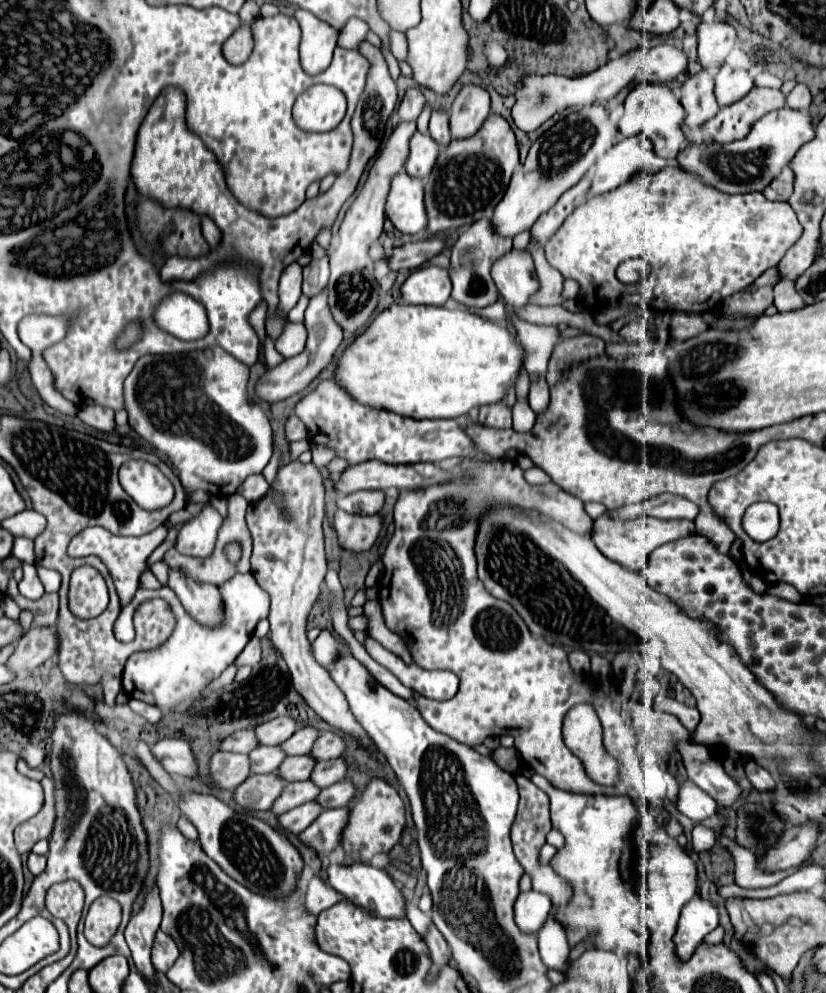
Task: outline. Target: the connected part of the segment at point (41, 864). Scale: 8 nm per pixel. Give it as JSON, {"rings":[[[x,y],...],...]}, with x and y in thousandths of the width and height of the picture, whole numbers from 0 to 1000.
{"rings":[[[35,860],[35,866],[33,866],[33,872],[35,872],[35,878],[40,880],[40,882],[45,882],[45,880],[50,880],[52,876],[54,876],[54,868],[57,868],[57,864],[54,862],[47,862],[47,860]]]}

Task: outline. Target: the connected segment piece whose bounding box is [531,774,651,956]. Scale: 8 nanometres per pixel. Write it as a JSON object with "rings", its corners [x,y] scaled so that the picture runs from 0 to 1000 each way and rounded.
{"rings":[[[648,779],[645,790],[650,794],[655,794],[665,804],[667,804],[667,828],[669,834],[674,834],[682,842],[684,842],[684,852],[672,860],[672,864],[667,866],[667,872],[672,874],[674,880],[679,880],[682,884],[686,884],[686,888],[694,892],[694,904],[684,914],[669,914],[669,922],[684,933],[686,937],[686,945],[689,945],[689,953],[694,955],[699,949],[703,949],[713,939],[712,944],[715,947],[711,951],[717,951],[720,955],[732,955],[740,959],[747,959],[749,963],[759,963],[759,961],[783,961],[783,951],[786,951],[786,937],[781,935],[781,931],[776,928],[776,908],[771,904],[762,904],[759,899],[759,889],[763,890],[764,878],[762,868],[762,856],[768,854],[770,850],[768,844],[786,843],[788,839],[781,839],[774,829],[774,818],[766,806],[762,802],[711,802],[711,800],[691,800],[677,794],[669,794],[657,781]]]}

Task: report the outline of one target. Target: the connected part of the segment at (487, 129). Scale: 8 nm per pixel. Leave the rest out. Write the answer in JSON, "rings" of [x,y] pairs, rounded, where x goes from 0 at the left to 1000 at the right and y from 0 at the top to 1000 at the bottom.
{"rings":[[[602,115],[592,117],[577,137],[556,143],[548,141],[529,159],[529,165],[515,187],[515,207],[519,213],[517,232],[529,236],[544,230],[568,228],[582,220],[592,220],[597,209],[607,203],[626,167],[628,151],[623,135],[614,121]]]}

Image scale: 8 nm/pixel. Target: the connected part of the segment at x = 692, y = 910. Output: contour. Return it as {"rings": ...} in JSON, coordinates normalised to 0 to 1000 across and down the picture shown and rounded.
{"rings":[[[841,902],[824,916],[820,941],[815,945],[822,963],[829,967],[839,961],[839,955],[870,933],[870,916],[863,906]]]}

